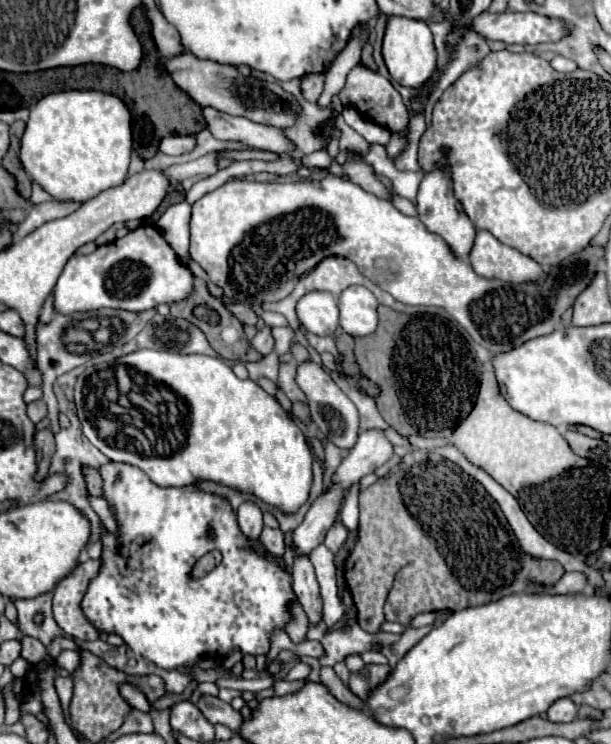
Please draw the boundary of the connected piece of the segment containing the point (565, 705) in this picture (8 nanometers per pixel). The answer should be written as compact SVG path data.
M558 698L548 708L550 722L572 722L572 720L576 720L576 714L578 714L578 708L570 698Z

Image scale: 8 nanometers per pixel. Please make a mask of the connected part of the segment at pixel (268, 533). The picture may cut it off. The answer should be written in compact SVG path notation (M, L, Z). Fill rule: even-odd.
M264 528L262 536L260 536L264 548L274 554L274 556L282 556L286 550L286 542L284 542L284 532L280 528Z

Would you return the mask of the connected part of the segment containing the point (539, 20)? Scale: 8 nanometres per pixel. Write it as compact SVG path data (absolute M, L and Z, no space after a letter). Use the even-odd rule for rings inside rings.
M482 12L474 22L472 30L482 38L502 40L506 44L540 44L556 42L566 34L560 20L546 18L534 12L502 12L490 14Z

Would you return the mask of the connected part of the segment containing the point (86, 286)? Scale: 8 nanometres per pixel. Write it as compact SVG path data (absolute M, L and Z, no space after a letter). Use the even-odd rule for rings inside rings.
M140 226L130 230L124 238L98 246L92 254L74 254L64 266L62 276L54 288L54 312L74 314L100 308L120 308L130 312L144 312L158 304L178 302L194 288L190 270L180 264L176 252L162 238L154 226Z

